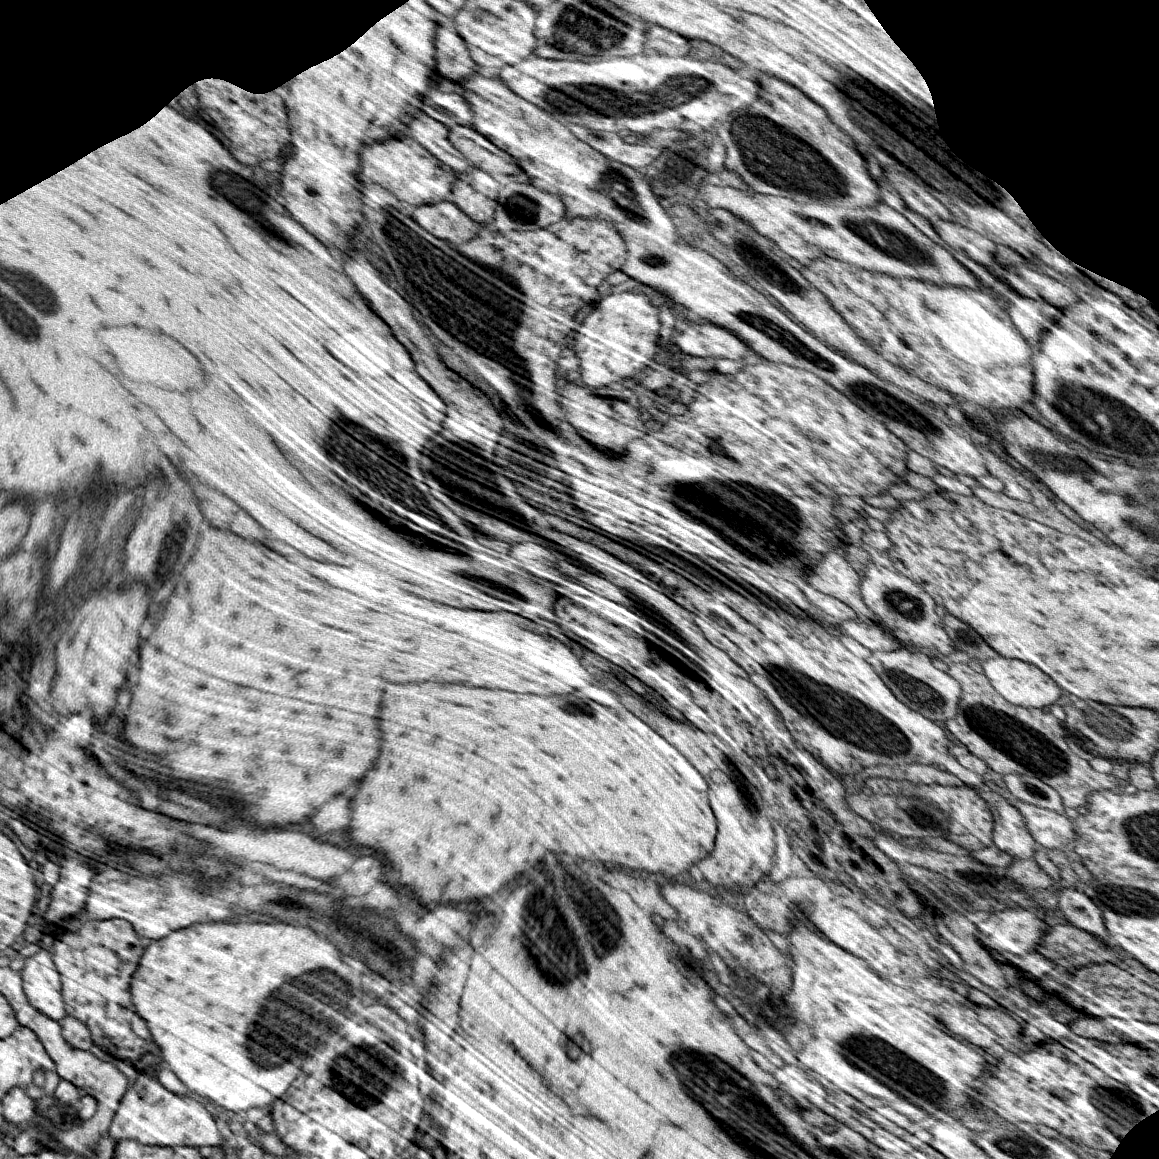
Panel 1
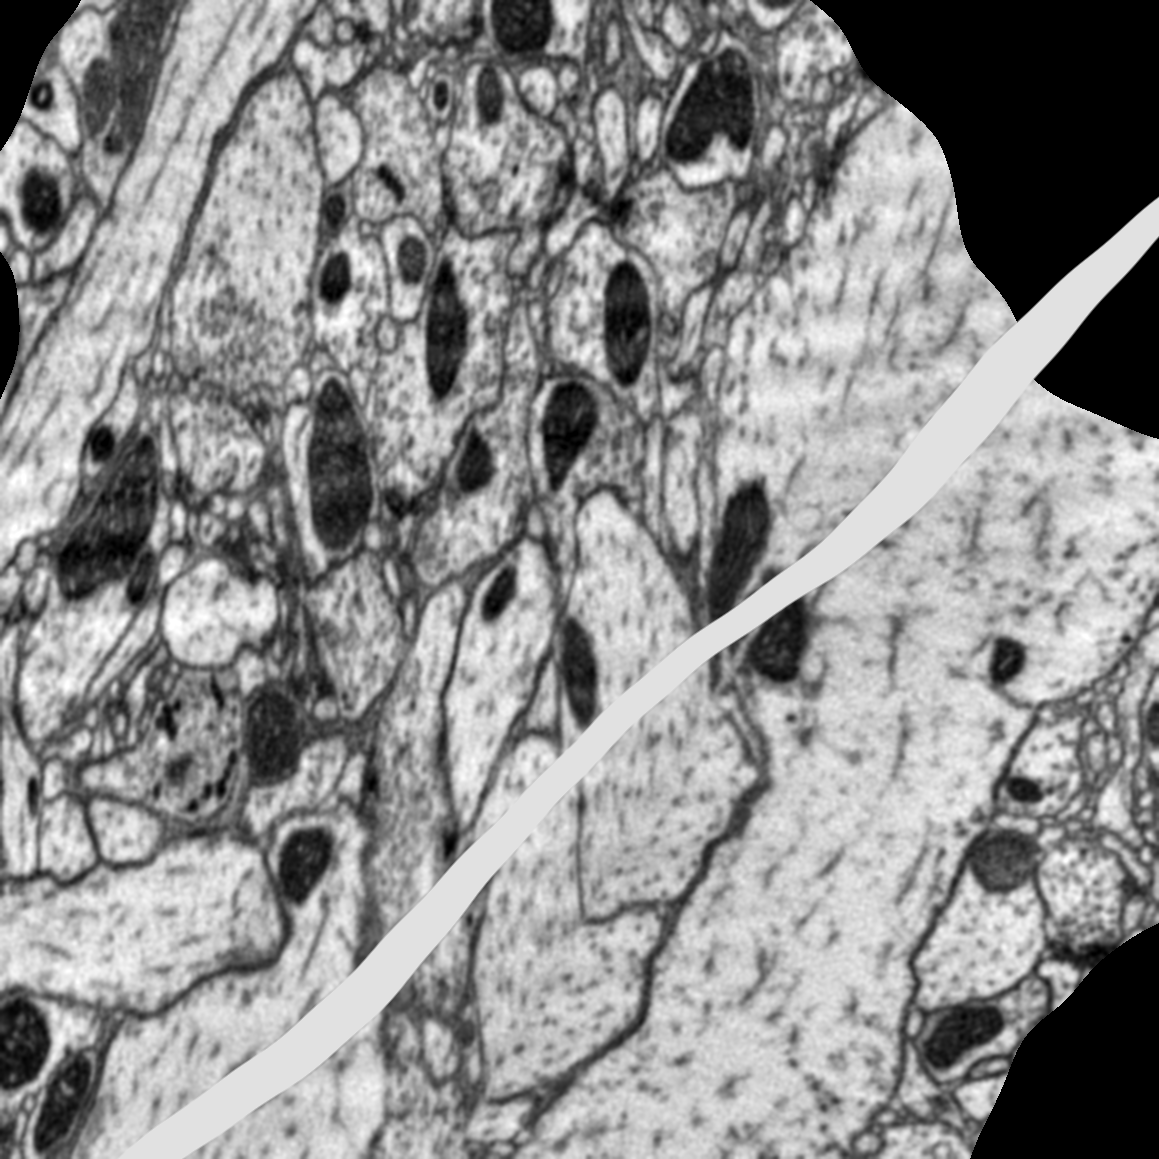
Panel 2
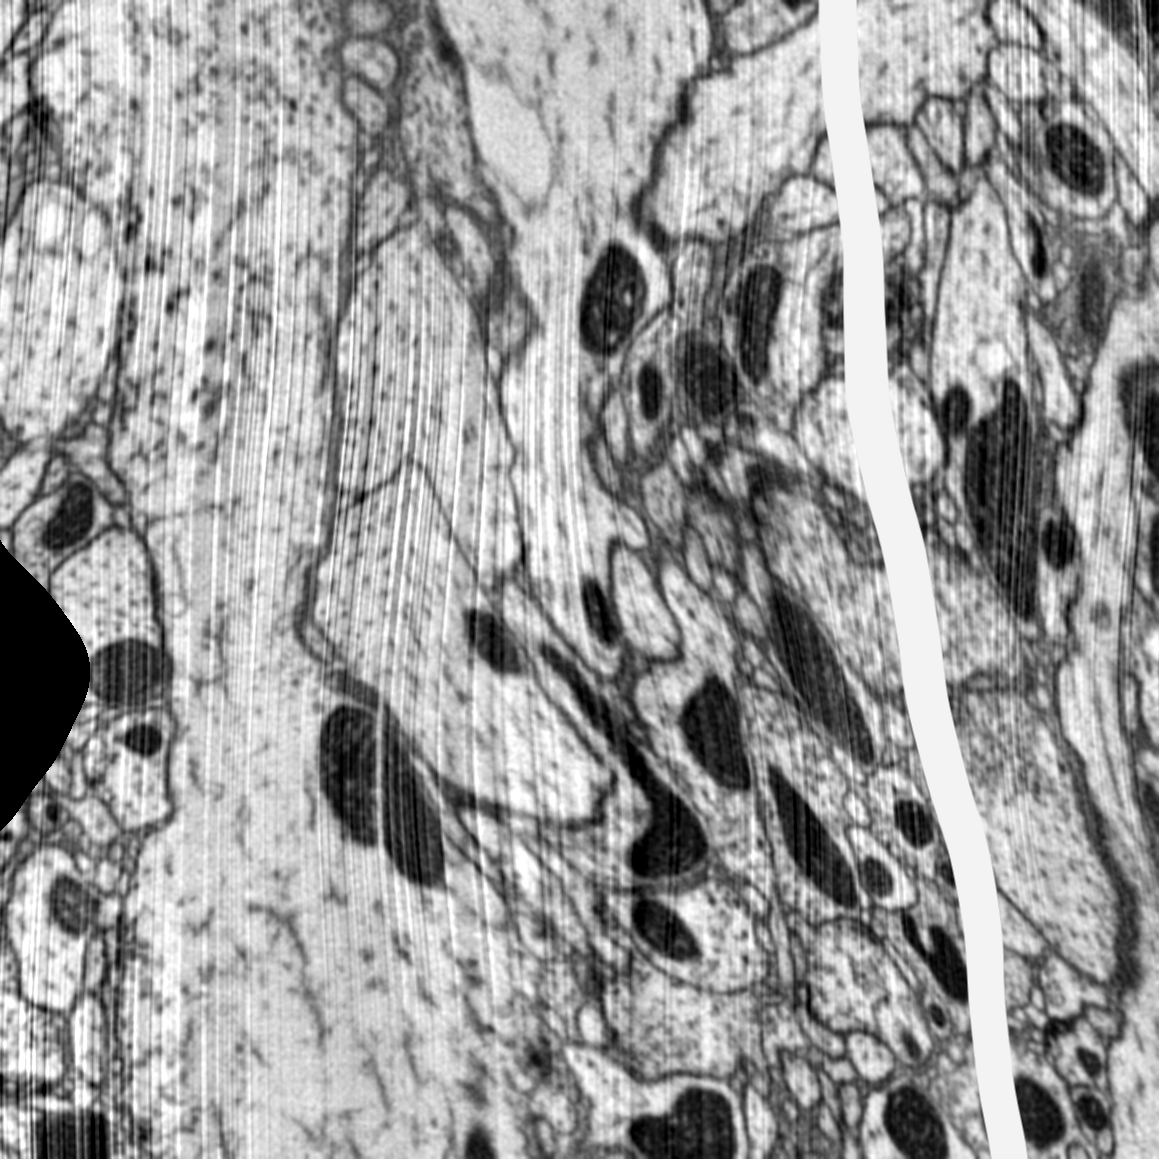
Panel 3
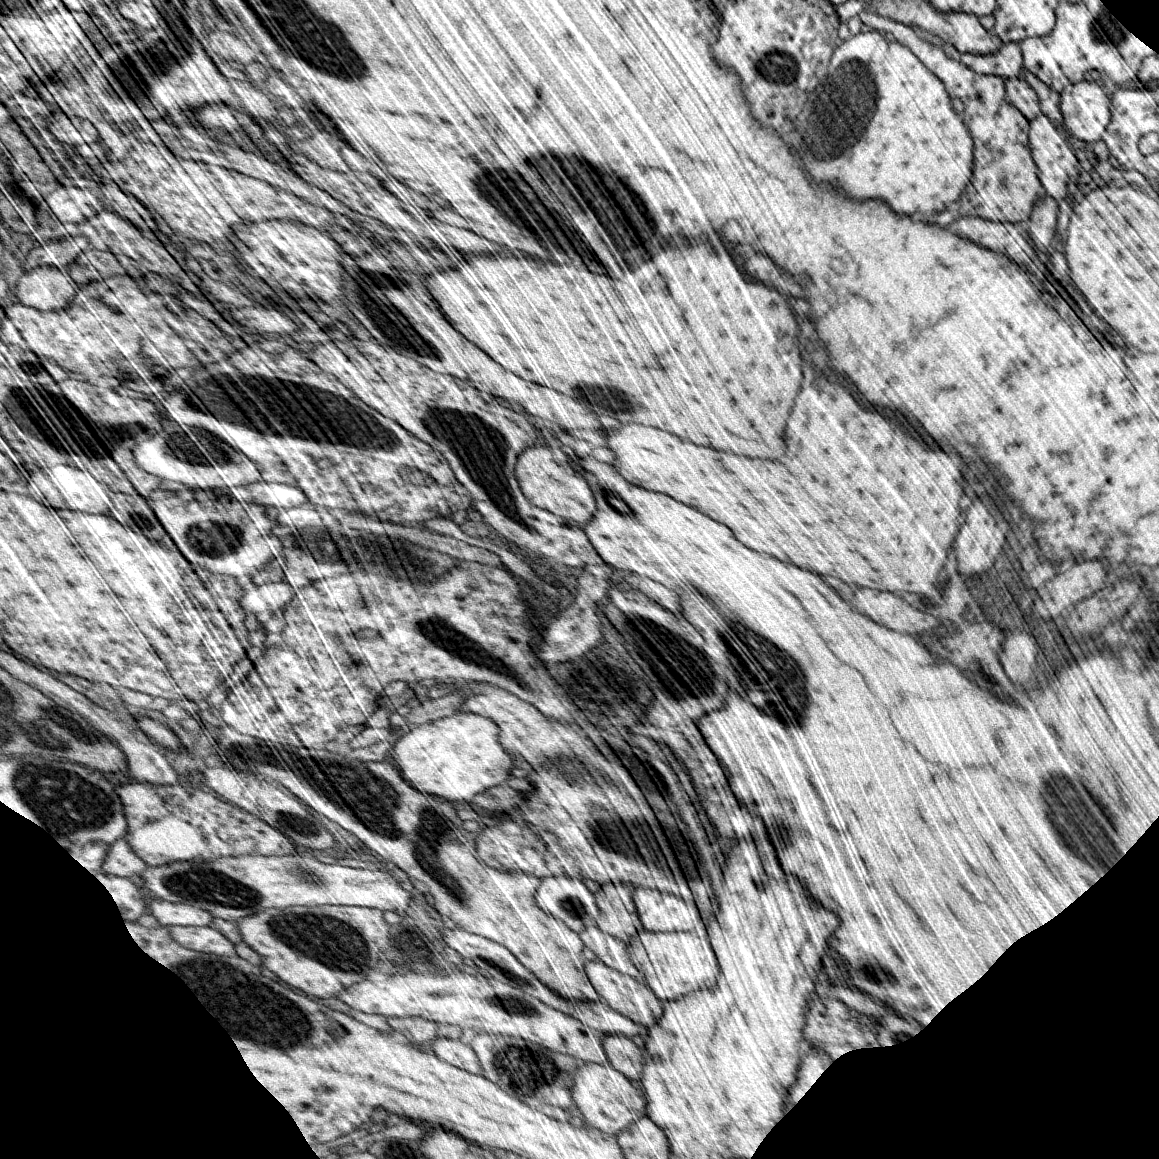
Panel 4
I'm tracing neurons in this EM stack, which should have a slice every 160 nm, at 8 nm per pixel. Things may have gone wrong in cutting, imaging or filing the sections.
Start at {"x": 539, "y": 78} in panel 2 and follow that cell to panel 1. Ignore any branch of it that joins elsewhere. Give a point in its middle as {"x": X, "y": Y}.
{"x": 1013, "y": 836}

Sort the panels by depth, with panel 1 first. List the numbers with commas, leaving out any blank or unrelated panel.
1, 4, 3, 2

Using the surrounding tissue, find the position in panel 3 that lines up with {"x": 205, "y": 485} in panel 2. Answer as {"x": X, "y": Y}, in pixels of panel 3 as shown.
{"x": 948, "y": 584}

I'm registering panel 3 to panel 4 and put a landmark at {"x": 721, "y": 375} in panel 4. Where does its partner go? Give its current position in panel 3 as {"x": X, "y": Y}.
{"x": 381, "y": 580}

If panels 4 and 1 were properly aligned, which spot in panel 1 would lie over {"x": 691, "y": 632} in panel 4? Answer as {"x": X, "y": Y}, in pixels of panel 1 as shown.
{"x": 460, "y": 499}

